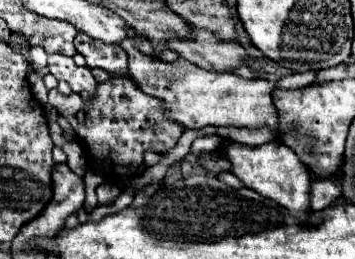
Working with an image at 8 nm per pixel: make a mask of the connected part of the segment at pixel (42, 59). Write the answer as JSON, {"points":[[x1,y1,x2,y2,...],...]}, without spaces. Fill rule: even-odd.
{"points":[[30,48,30,52,26,54,26,60,30,60,34,70,42,70,42,68,48,66,46,64,48,62,48,54,42,48]]}

